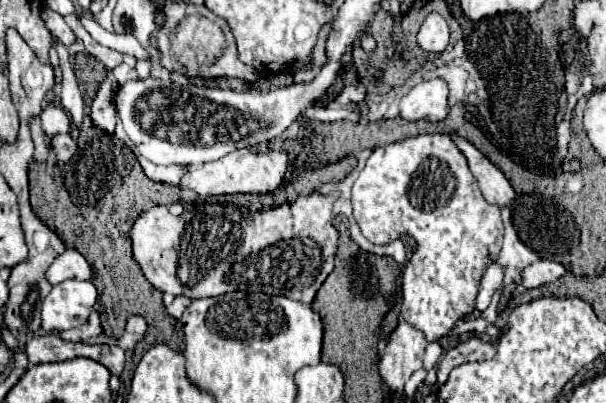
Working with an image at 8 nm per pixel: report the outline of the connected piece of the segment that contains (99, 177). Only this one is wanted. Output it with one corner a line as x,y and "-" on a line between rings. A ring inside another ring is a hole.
77,53
73,59
73,69
79,81
79,87
85,97
85,117
79,127
77,149
79,153
73,157
71,165
29,163
29,193
33,213
59,235
59,239
89,259
93,267
93,283
99,285
99,303
105,309
107,319
127,319
129,315
145,317
149,329
145,335
145,343
141,341
135,353
135,363
139,361
139,351
147,347
165,343
175,351
183,351
185,345
181,337
177,337
177,321
167,315
167,333
165,333
165,305
161,301
161,293
145,279
141,267
133,259
129,229
133,221
153,205
169,205
181,199
182,203
194,205
198,195
192,190
182,189
178,185
151,181
133,151
119,141
115,135
105,135
99,127
93,127
89,119
89,107
93,103
93,95
97,93
97,85
105,79
107,67
89,57
87,53

